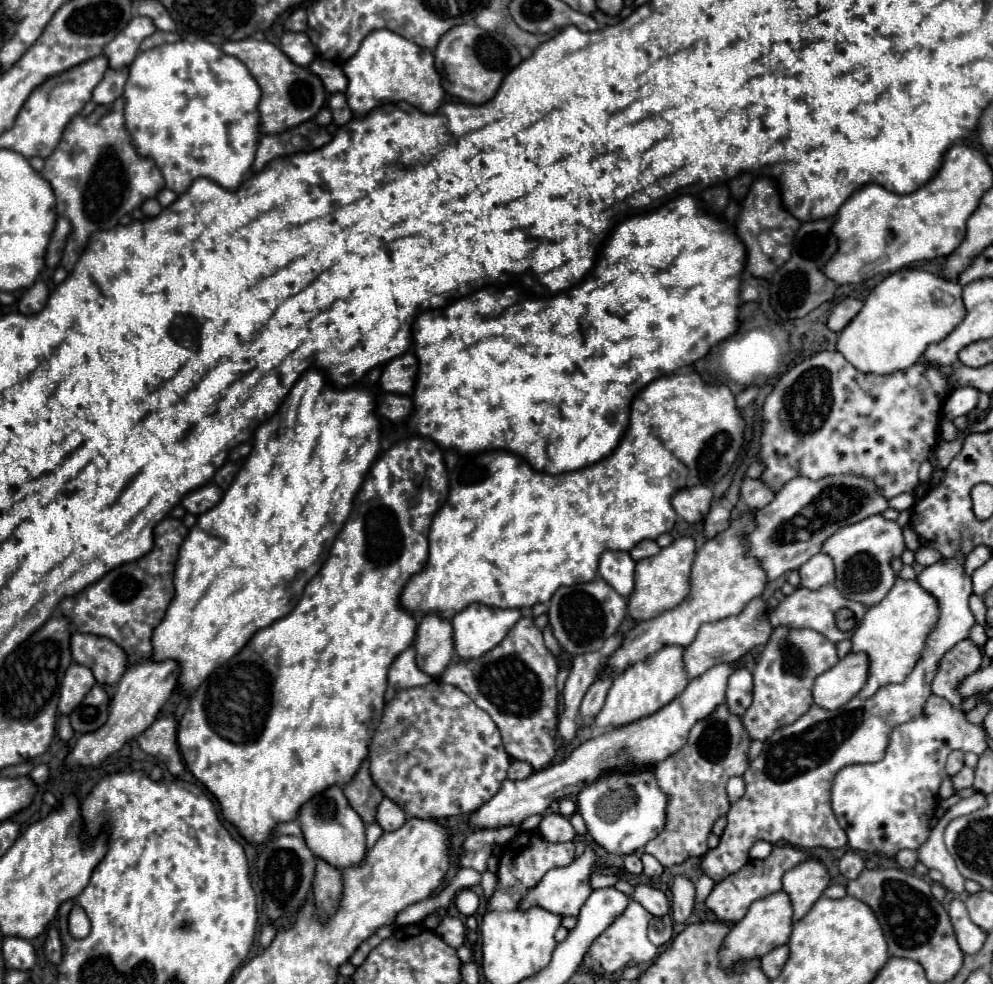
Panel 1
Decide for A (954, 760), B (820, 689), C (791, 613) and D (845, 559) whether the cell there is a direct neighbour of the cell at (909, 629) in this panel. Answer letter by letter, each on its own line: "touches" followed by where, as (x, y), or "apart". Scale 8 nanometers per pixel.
A: apart
B: touches (868, 668)
C: touches (863, 616)
D: touches (885, 595)

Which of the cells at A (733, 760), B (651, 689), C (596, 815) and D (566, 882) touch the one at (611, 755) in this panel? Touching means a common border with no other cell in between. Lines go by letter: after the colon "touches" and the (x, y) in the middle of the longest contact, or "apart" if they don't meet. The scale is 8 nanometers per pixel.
A: touches (688, 733)
B: touches (650, 714)
C: touches (594, 779)
D: apart

